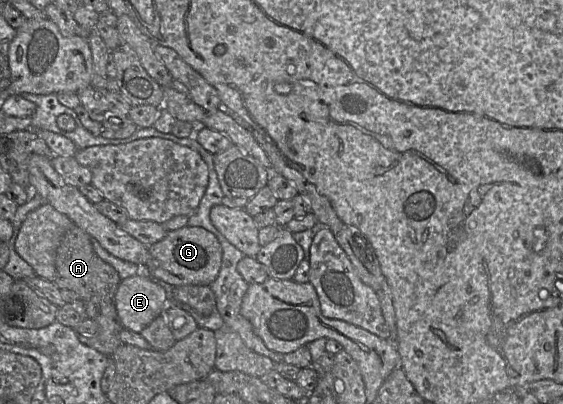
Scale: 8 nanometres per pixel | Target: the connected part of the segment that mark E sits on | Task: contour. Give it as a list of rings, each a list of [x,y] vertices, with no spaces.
[[[146,272],[121,280],[114,303],[123,328],[140,333],[168,305],[166,288]]]

